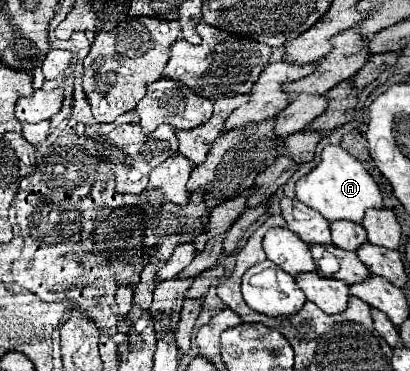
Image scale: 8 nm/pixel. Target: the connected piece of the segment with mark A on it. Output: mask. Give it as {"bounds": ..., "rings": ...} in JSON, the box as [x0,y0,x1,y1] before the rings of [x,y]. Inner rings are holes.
{"bounds":[295,145,383,223],"rings":[[[325,145],[319,163],[295,183],[295,197],[311,209],[319,211],[329,221],[349,219],[361,223],[369,207],[383,207],[381,191],[375,179],[361,165],[361,161],[351,157],[341,145]]]}

